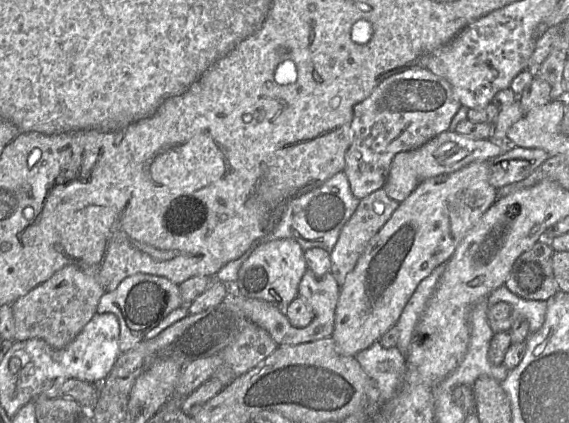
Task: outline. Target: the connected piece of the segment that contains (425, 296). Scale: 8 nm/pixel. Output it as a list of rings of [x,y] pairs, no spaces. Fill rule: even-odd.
[[[445,264],[437,266],[432,273],[425,277],[417,286],[403,308],[395,326],[399,331],[396,347],[405,356],[417,325],[428,301],[432,297],[445,269]]]

